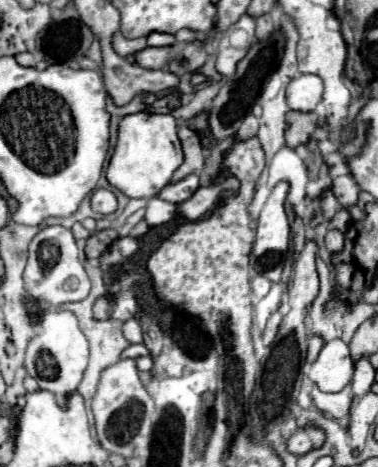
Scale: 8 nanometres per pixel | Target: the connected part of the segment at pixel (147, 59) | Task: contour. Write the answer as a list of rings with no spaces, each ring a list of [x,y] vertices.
[[[145,47],[135,55],[137,63],[145,69],[165,69],[173,57],[173,47]]]

